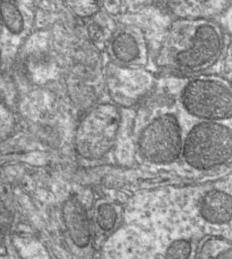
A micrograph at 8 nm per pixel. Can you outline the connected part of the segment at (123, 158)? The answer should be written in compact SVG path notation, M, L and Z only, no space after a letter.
M118 106L118 112L119 125L112 148L97 159L78 155L79 167L92 168L107 164L125 168L135 167L135 135L131 133L131 119L135 111Z

